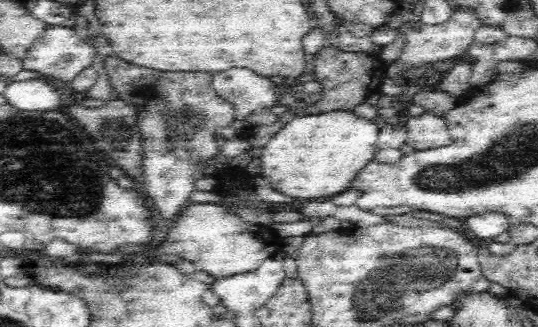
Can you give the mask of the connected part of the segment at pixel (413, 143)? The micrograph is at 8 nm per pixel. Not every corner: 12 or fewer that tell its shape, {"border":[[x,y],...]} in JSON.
{"border":[[425,112],[405,124],[406,144],[428,150],[452,142],[444,118]]}

